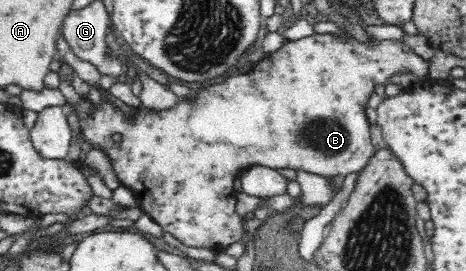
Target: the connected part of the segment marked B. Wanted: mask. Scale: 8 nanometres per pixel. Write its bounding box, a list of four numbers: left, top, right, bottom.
[79,34,429,253]

